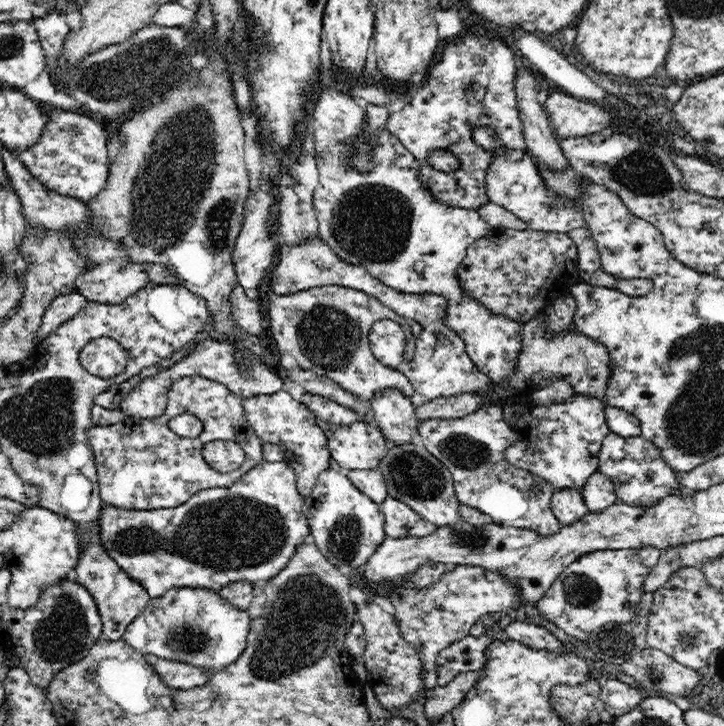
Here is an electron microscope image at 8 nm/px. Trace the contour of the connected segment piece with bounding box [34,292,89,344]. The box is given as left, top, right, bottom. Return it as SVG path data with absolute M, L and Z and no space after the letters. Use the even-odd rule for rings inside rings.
M78 292L57 296L44 312L42 324L38 328L38 334L36 334L34 342L38 344L43 338L54 332L54 329L58 328L59 325L80 312L88 302L89 300Z

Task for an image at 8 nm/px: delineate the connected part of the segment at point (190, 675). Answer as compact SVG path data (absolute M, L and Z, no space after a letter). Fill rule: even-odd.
M154 655L146 656L145 659L154 667L162 682L174 690L202 687L214 675L212 671L202 671L202 667L190 666L174 659L163 659Z

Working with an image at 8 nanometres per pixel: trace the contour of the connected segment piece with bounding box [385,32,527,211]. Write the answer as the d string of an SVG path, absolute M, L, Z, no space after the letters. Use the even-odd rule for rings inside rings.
M464 32L444 46L442 58L430 68L428 80L414 93L412 101L389 114L385 128L419 160L418 179L422 181L422 187L430 190L434 199L446 203L448 208L477 211L484 203L490 202L485 176L498 154L482 149L474 142L476 128L490 127L494 130L500 151L527 149L518 113L518 63L514 62L514 52L504 42ZM436 150L456 155L460 168L446 172L430 166L426 158Z

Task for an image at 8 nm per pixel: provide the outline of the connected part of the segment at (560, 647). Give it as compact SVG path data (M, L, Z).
M514 621L510 622L503 630L506 632L508 639L518 641L530 648L546 649L554 652L569 652L562 642L558 641L548 630L538 625Z

